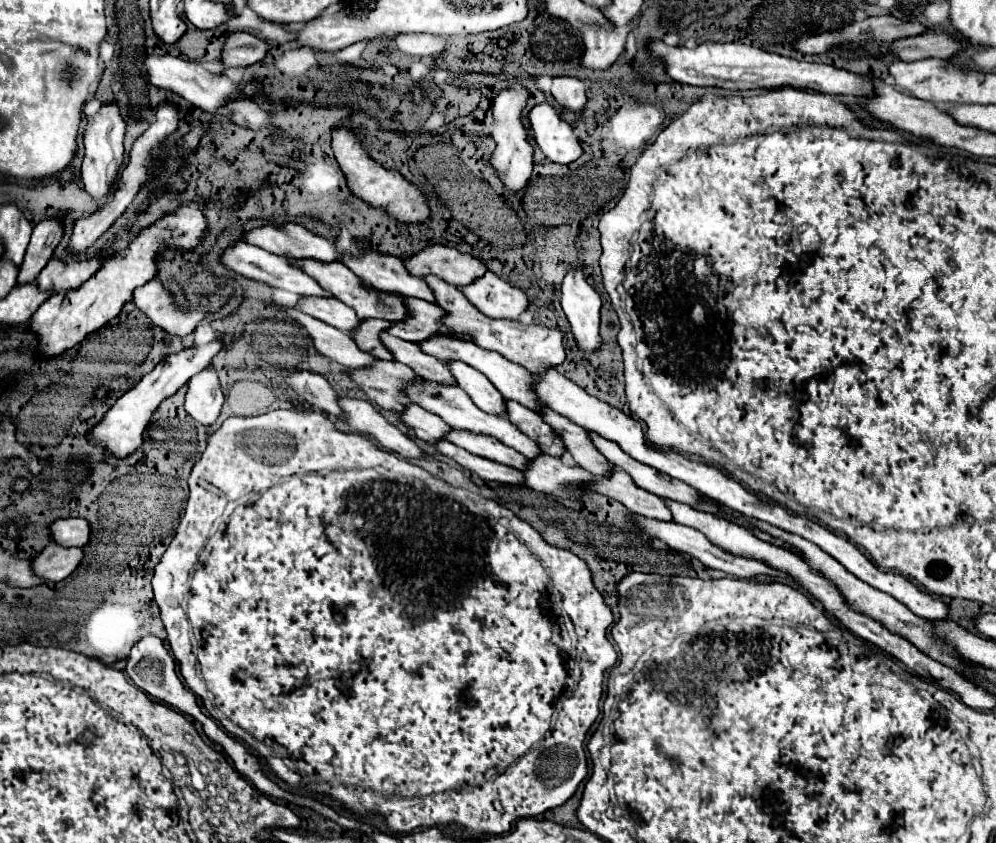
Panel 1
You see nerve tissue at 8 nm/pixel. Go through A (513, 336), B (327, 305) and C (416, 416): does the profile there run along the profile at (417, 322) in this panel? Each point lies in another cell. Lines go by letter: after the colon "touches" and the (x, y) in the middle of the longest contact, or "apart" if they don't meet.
A: touches (442, 317)
B: apart
C: apart

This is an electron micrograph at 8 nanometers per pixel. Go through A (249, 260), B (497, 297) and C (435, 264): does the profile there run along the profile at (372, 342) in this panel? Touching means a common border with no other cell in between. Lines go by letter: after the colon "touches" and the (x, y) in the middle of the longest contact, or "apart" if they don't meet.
A: apart
B: apart
C: apart

